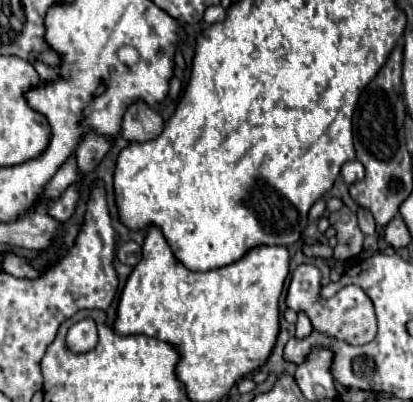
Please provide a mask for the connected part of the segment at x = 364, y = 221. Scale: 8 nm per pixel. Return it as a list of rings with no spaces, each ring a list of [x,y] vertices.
[[[359,208],[357,216],[359,216],[359,228],[361,228],[361,232],[373,236],[375,234],[375,220],[373,220],[371,212],[365,210],[365,208]]]

